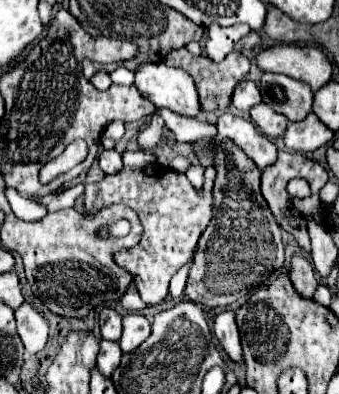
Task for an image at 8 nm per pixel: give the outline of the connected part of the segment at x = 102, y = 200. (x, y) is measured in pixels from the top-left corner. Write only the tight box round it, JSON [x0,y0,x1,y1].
[84,167,216,307]

